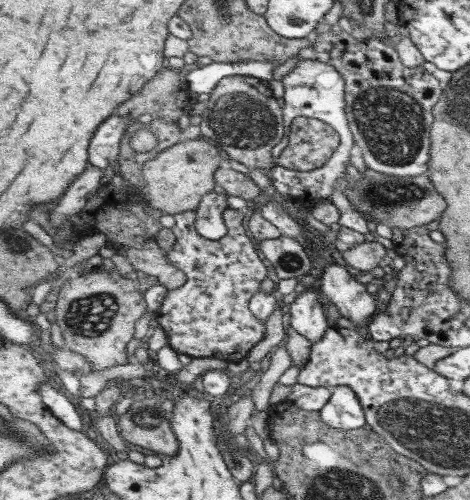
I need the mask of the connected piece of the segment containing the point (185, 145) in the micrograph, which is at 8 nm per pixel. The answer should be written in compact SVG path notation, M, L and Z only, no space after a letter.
M206 138L181 141L160 152L143 166L146 180L148 203L164 213L176 215L190 210L198 210L202 199L215 190L215 173L225 165L225 155L218 144Z

